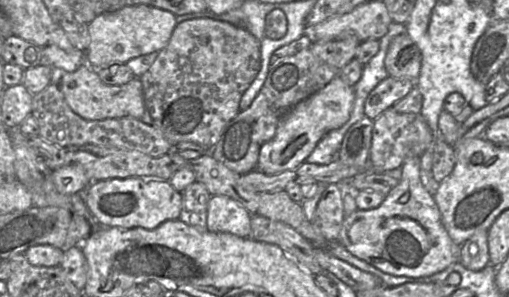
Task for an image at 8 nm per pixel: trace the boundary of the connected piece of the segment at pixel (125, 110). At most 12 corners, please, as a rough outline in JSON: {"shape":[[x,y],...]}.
{"shape":[[82,64],[57,72],[70,108],[86,120],[146,111],[140,77],[107,85]]}

